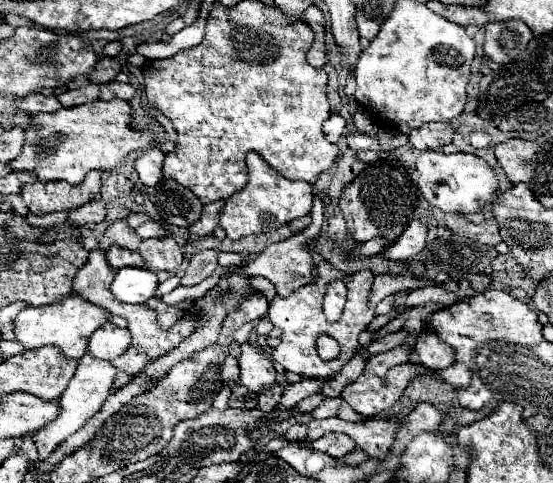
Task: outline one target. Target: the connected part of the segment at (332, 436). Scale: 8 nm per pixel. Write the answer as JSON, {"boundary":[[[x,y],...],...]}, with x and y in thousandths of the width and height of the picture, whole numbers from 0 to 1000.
{"boundary":[[[590,896],[582,901],[579,909],[571,911],[571,917],[561,921],[561,930],[579,930],[579,934],[590,934],[597,938],[600,946],[622,946],[626,938],[633,938],[637,930],[644,925],[644,917],[618,901],[618,896]]]}

